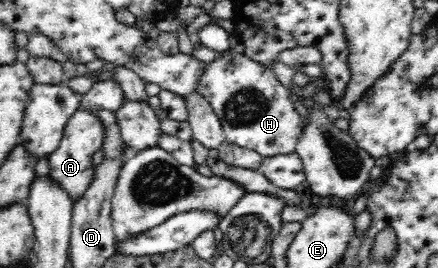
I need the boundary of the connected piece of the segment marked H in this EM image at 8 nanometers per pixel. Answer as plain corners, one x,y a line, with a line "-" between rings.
236,46
207,66
200,80
198,93
206,99
220,119
225,141
249,149
263,157
292,154
304,130
292,102
291,93
278,82
273,70
258,65
241,53

